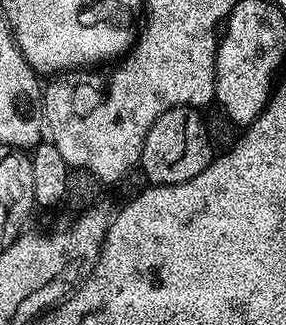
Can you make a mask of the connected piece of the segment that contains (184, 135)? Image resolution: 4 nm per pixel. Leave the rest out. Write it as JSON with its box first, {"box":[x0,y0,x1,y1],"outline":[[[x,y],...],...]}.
{"box":[141,107,213,184],"outline":[[[174,107],[157,117],[153,129],[149,129],[149,137],[145,137],[141,160],[141,171],[151,178],[148,180],[152,184],[184,183],[210,165],[213,158],[211,139],[199,115],[202,114],[194,107]]]}

